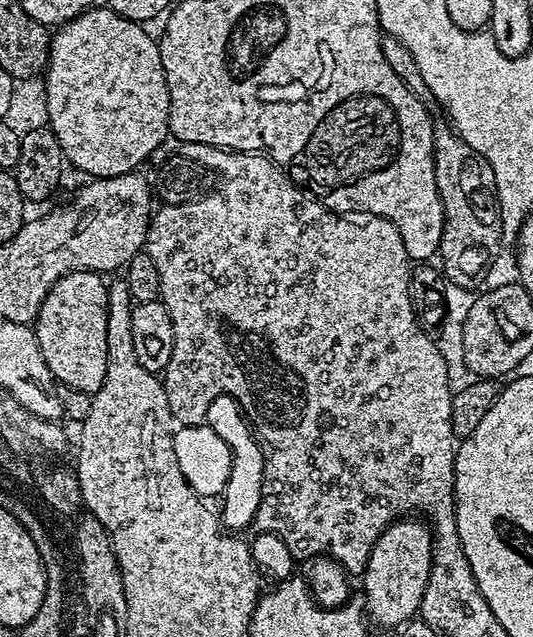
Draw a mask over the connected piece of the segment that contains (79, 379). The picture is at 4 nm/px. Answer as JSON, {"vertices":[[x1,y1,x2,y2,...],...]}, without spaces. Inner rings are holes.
{"vertices":[[85,270,66,274,44,296,38,316,32,323,40,352,52,372,54,381,94,395,104,384,108,360,108,292,107,279,101,273]]}

